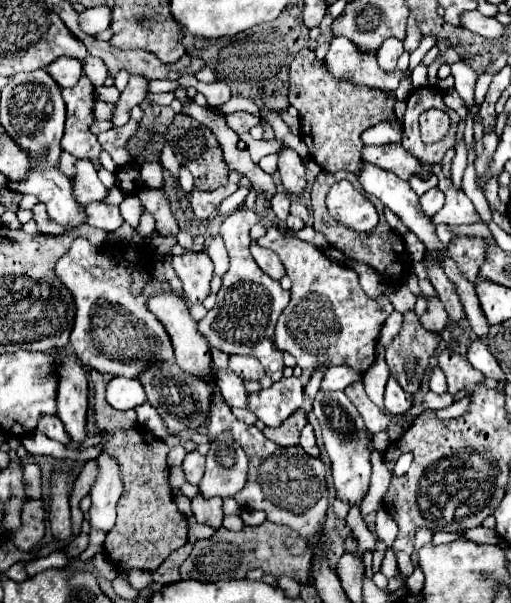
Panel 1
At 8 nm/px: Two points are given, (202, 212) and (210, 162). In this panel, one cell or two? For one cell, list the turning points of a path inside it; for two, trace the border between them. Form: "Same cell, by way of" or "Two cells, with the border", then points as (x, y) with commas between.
Two cells, with the border (195, 188), (198, 191), (203, 192), (215, 191), (216, 189), (222, 188), (229, 181), (229, 170)

